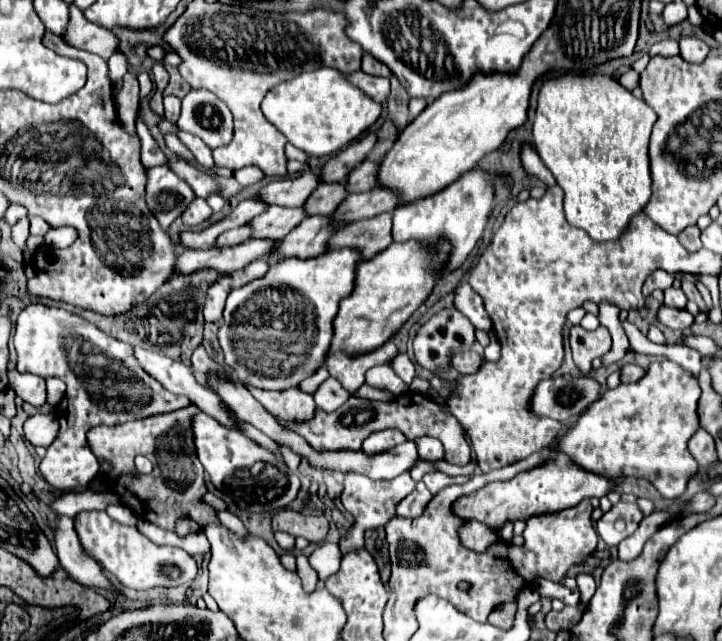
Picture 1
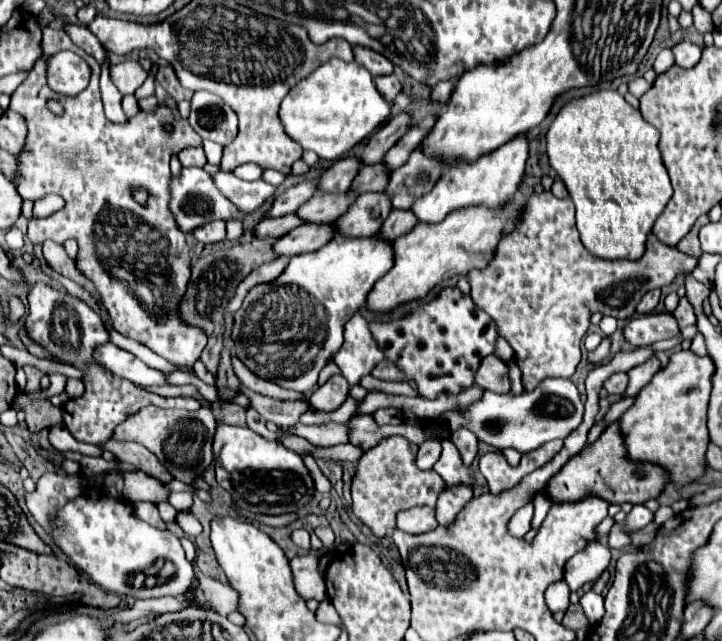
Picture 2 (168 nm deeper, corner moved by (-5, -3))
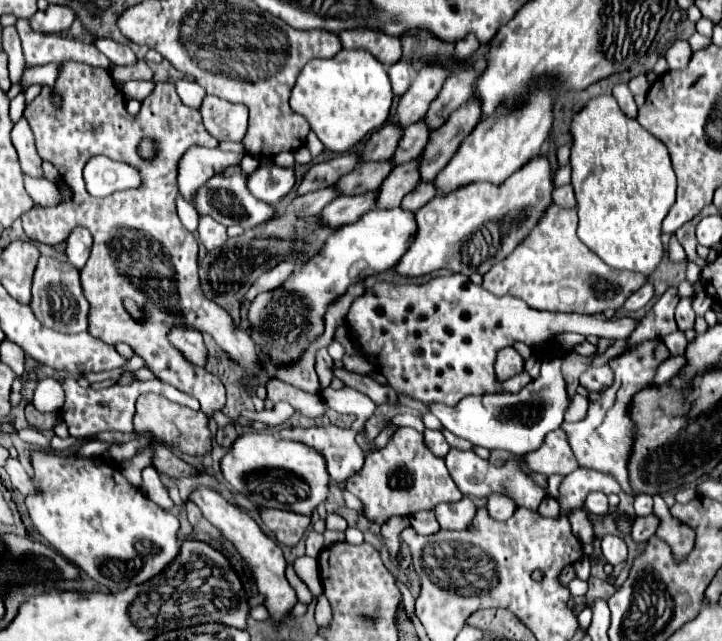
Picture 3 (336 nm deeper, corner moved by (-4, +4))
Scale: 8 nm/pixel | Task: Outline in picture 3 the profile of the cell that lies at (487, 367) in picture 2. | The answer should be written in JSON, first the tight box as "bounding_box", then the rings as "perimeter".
{"bounding_box":[496,347,524,379],"perimeter":[[[506,347],[498,353],[498,359],[496,359],[498,379],[510,379],[522,371],[524,371],[524,359],[514,347]]]}

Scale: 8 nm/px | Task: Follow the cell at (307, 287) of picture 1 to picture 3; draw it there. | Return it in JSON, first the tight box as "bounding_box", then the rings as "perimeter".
{"bounding_box":[248,207,414,361],"perimeter":[[[394,207],[394,209],[372,209],[366,215],[362,215],[356,223],[348,223],[344,227],[340,227],[324,245],[322,255],[312,257],[308,263],[302,265],[300,271],[296,271],[280,289],[270,291],[270,293],[262,293],[252,301],[248,319],[254,325],[254,333],[252,339],[256,341],[258,353],[270,355],[274,361],[294,361],[298,359],[306,347],[310,345],[310,341],[322,333],[324,323],[322,323],[322,315],[326,311],[326,307],[342,293],[346,293],[346,289],[356,283],[358,279],[364,279],[368,273],[376,275],[378,271],[386,271],[390,267],[394,267],[398,263],[398,259],[402,259],[402,255],[406,253],[406,247],[410,245],[410,239],[414,239],[414,213],[406,211],[402,207]]]}

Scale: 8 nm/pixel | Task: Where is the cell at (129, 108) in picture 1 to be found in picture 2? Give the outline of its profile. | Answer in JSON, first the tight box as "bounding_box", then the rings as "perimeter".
{"bounding_box":[135,76,155,100],"perimeter":[[[149,76],[149,78],[147,78],[147,80],[137,88],[137,92],[135,92],[135,98],[137,98],[137,100],[141,100],[141,98],[149,98],[149,96],[155,94],[153,80],[155,80],[155,76]]]}

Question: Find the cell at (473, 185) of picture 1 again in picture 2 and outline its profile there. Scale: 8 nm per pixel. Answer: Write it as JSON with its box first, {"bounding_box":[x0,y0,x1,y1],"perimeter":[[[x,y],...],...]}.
{"bounding_box":[411,136,527,224],"perimeter":[[[517,136],[511,142],[499,146],[495,152],[481,156],[475,164],[447,166],[447,170],[443,170],[443,178],[439,178],[439,182],[429,194],[425,194],[423,198],[419,198],[419,202],[415,202],[415,206],[411,206],[411,212],[415,214],[417,222],[437,224],[449,212],[455,212],[459,208],[487,206],[491,210],[497,210],[503,204],[507,204],[517,192],[523,180],[525,160],[527,160],[527,140],[525,136]]]}

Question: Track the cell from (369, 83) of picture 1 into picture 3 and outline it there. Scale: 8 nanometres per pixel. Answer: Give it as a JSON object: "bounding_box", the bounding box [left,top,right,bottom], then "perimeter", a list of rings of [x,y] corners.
{"bounding_box":[388,59,412,97],"perimeter":[[[402,59],[402,61],[394,63],[394,65],[388,69],[388,75],[390,75],[390,81],[392,81],[392,87],[394,87],[396,97],[402,97],[402,95],[408,91],[410,83],[412,83],[410,67],[412,67],[412,65],[410,65],[406,59]]]}

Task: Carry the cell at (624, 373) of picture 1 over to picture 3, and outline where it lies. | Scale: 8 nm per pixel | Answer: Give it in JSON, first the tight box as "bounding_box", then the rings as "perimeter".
{"bounding_box":[580,365,614,391],"perimeter":[[[604,365],[604,367],[590,367],[590,369],[586,369],[582,373],[580,385],[586,387],[588,391],[602,391],[602,389],[610,387],[612,379],[614,379],[614,373],[610,371],[608,365]]]}

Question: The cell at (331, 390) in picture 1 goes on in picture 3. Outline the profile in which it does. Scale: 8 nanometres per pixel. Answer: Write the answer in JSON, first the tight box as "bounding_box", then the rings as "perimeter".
{"bounding_box":[314,349,332,389],"perimeter":[[[322,349],[322,351],[316,353],[316,363],[314,365],[316,365],[316,373],[320,377],[322,389],[328,387],[330,379],[332,379],[332,359],[330,359],[330,355],[328,355],[326,349]]]}

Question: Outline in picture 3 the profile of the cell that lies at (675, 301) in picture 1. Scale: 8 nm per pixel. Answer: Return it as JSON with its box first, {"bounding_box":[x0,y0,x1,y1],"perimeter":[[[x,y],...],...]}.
{"bounding_box":[676,299,694,331],"perimeter":[[[682,299],[678,303],[678,309],[676,309],[676,323],[678,323],[678,329],[680,331],[688,331],[688,329],[694,329],[694,311],[692,311],[692,299]]]}

